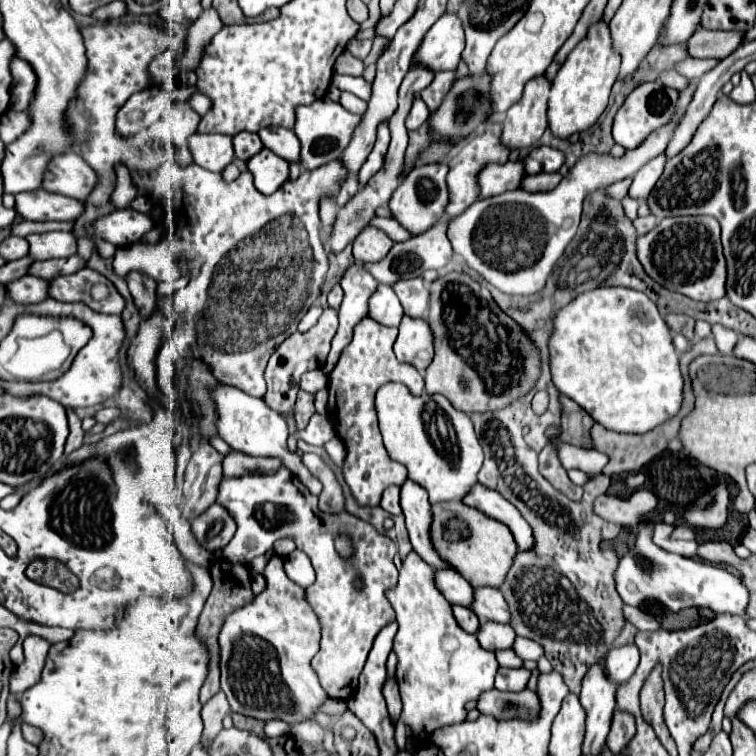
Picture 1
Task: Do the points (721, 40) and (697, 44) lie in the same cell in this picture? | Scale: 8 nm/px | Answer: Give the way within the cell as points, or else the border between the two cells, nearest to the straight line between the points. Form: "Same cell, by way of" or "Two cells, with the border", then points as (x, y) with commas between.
Same cell, by way of (708, 37)

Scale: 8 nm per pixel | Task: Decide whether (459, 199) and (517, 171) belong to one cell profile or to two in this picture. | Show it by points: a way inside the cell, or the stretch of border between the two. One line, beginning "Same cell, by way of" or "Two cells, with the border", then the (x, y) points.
Two cells, with the border (480, 198), (481, 189), (479, 188), (478, 177), (480, 176), (482, 169), (485, 169), (486, 165), (504, 164), (509, 161)

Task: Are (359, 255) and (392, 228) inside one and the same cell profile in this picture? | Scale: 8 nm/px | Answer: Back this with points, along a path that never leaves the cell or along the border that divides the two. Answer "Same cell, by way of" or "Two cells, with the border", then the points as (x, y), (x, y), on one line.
Two cells, with the border (370, 226), (378, 227), (379, 229), (384, 231), (395, 243)

